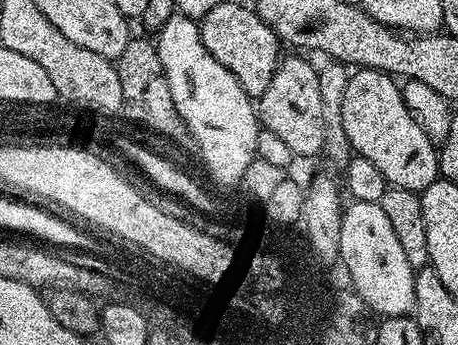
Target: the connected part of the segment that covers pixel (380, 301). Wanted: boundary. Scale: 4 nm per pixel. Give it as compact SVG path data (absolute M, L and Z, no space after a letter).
M351 202L342 212L340 225L341 266L350 275L355 292L367 304L371 312L378 317L393 317L396 315L410 315L414 309L414 270L404 257L404 248L393 231L388 216L384 214L381 203Z

